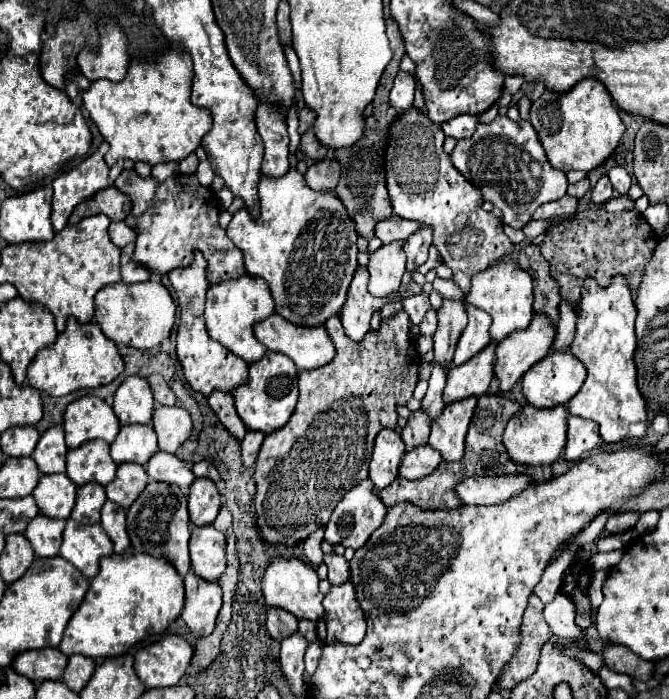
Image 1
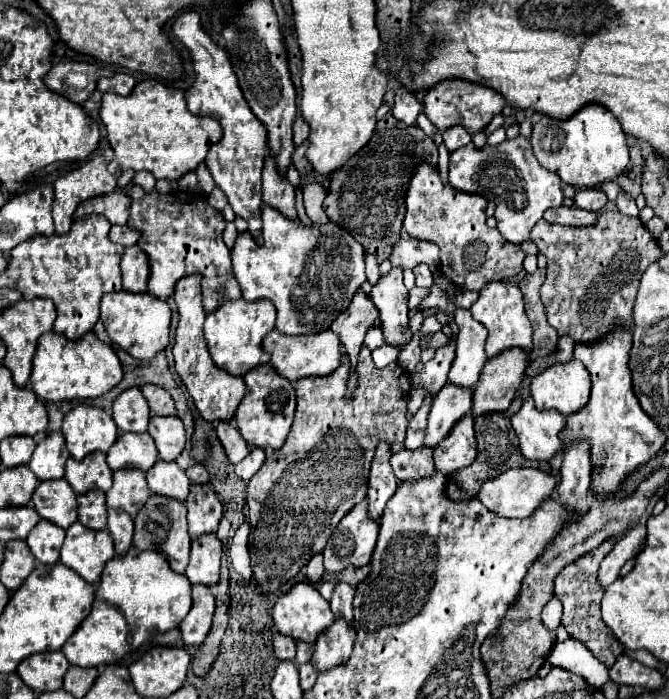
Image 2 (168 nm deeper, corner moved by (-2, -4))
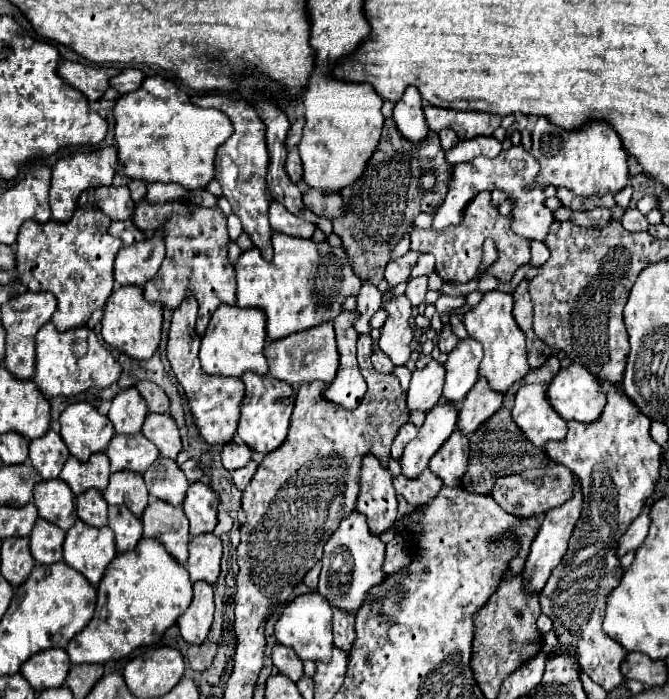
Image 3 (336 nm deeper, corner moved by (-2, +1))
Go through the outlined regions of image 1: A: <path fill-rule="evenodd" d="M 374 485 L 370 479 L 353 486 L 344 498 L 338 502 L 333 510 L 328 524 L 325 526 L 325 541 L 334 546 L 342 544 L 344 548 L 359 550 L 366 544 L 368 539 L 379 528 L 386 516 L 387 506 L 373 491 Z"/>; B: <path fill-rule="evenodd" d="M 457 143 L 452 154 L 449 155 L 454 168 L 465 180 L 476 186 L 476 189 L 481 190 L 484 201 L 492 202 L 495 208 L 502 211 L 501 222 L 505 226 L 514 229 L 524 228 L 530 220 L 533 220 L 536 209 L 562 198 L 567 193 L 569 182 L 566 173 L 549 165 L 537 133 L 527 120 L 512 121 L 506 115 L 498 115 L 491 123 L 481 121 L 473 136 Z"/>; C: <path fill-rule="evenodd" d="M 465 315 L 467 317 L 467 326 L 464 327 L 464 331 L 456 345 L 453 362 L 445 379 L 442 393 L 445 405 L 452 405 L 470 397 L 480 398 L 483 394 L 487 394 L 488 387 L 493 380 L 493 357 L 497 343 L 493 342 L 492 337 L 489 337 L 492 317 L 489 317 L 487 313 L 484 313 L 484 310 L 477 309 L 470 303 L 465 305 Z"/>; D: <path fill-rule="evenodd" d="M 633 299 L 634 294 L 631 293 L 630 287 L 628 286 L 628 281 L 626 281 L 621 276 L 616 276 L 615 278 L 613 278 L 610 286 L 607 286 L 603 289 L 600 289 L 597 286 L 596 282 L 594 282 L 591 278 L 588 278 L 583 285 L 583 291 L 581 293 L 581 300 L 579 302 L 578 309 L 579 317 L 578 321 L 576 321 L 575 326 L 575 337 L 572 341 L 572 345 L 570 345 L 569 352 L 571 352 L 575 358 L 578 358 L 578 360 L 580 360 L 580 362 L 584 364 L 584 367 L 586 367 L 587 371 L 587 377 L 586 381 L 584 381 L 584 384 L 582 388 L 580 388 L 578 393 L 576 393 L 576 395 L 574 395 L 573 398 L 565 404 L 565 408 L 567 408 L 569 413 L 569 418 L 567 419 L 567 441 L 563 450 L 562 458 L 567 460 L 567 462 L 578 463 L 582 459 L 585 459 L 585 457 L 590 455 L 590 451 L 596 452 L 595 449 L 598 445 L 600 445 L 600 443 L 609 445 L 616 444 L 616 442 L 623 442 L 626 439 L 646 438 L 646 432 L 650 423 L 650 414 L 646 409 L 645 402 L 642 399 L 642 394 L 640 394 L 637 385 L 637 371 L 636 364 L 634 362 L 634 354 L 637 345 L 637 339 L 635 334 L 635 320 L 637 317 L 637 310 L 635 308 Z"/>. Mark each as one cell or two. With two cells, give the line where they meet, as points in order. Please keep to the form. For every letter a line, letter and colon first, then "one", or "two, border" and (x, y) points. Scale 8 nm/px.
A: one
B: one
C: two, border (492, 342), (468, 361), (460, 365), (452, 365)
D: two, border (569, 415), (573, 414), (591, 419), (598, 429), (601, 442)

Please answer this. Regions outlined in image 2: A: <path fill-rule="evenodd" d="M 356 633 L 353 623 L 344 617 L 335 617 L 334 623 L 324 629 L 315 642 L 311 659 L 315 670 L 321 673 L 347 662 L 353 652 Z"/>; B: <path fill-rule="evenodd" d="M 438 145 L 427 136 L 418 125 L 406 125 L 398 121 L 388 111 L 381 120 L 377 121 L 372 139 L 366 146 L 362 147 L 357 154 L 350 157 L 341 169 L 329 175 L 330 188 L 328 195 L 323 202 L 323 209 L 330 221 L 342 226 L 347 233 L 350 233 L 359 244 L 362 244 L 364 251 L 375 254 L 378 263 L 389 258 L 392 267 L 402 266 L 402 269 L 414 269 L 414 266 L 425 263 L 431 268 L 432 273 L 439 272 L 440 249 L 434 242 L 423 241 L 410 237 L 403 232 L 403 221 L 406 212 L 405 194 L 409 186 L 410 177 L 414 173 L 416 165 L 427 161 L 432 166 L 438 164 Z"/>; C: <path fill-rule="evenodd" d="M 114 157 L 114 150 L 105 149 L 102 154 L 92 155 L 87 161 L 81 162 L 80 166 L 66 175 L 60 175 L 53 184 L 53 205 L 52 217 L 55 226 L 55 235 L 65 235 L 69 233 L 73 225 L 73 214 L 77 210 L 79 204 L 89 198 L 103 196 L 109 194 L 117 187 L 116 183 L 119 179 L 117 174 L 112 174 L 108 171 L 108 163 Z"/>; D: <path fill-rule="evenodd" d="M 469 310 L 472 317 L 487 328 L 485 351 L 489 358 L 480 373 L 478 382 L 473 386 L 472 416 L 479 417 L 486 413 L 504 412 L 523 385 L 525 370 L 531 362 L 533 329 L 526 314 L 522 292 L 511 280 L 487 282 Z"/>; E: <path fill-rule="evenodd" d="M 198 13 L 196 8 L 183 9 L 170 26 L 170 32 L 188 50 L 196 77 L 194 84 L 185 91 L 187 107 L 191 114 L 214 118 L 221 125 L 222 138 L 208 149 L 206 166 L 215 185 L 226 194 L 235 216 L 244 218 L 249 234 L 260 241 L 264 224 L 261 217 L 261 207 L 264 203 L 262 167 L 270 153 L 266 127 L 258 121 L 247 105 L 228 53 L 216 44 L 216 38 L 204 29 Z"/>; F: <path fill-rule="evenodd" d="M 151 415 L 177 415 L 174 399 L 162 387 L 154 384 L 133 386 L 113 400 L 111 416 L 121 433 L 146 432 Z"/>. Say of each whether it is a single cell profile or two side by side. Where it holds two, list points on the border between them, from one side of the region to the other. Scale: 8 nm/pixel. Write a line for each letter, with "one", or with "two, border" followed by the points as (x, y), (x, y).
A: one
B: two, border (402, 231), (400, 237), (391, 247), (389, 257)
C: one
D: two, border (529, 352), (516, 347), (506, 348), (489, 359)
E: one
F: two, border (141, 387), (141, 394), (146, 400), (151, 414)

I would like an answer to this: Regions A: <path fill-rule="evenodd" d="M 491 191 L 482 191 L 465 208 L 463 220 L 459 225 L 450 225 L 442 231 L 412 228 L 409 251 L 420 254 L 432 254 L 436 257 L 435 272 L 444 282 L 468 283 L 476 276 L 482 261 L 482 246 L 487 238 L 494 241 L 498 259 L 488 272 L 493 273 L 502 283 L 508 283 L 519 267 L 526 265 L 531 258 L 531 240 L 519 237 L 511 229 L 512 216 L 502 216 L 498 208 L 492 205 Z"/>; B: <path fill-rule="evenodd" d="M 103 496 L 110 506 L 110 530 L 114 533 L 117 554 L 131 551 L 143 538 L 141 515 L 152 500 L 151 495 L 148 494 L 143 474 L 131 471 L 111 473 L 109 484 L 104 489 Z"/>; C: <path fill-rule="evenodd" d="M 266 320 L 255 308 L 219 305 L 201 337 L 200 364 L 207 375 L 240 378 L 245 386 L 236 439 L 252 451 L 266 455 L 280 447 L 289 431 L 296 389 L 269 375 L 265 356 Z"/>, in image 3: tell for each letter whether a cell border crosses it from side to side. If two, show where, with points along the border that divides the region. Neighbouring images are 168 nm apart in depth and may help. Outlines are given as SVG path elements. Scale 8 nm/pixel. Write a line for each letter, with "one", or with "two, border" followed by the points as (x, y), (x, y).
A: one
B: two, border (110, 507), (123, 504), (140, 518)
C: two, border (268, 374), (258, 374), (248, 370), (239, 377)

